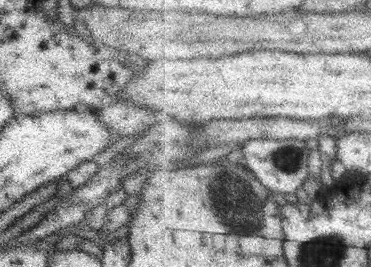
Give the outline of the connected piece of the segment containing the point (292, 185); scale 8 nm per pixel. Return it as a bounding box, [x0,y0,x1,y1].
[244,138,312,194]

